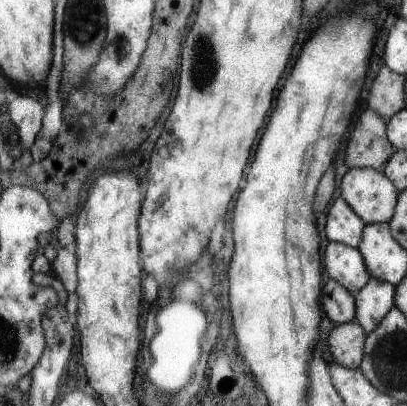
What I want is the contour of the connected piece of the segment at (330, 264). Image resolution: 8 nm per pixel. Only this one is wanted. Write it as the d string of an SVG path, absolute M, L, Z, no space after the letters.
M327 242L325 246L325 271L331 280L337 281L343 287L359 293L372 278L364 261L364 255L358 248L348 244Z

